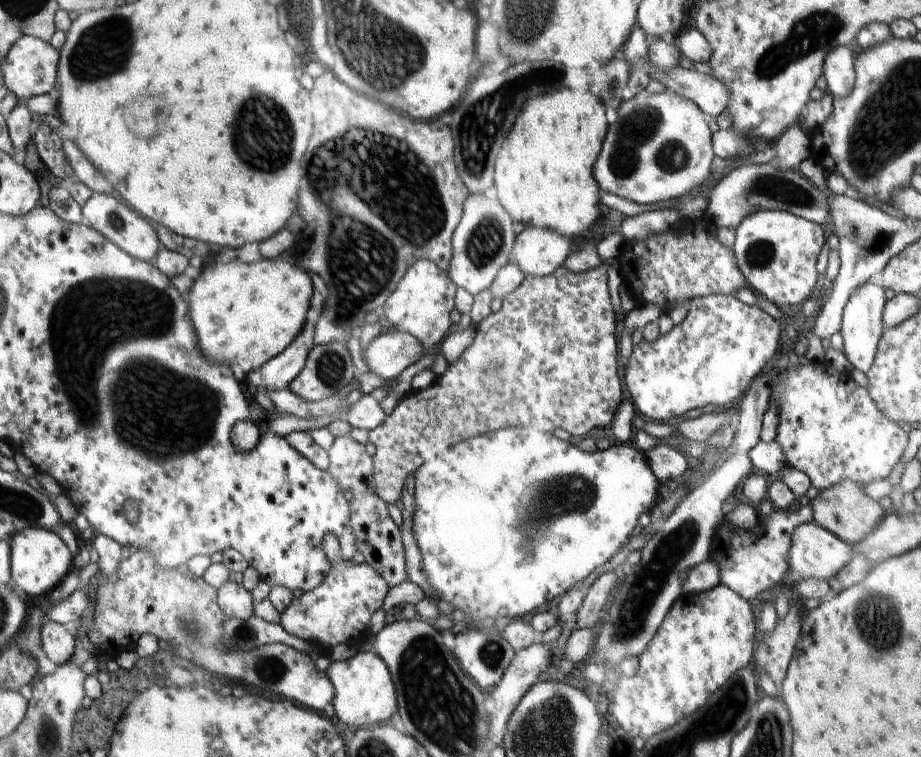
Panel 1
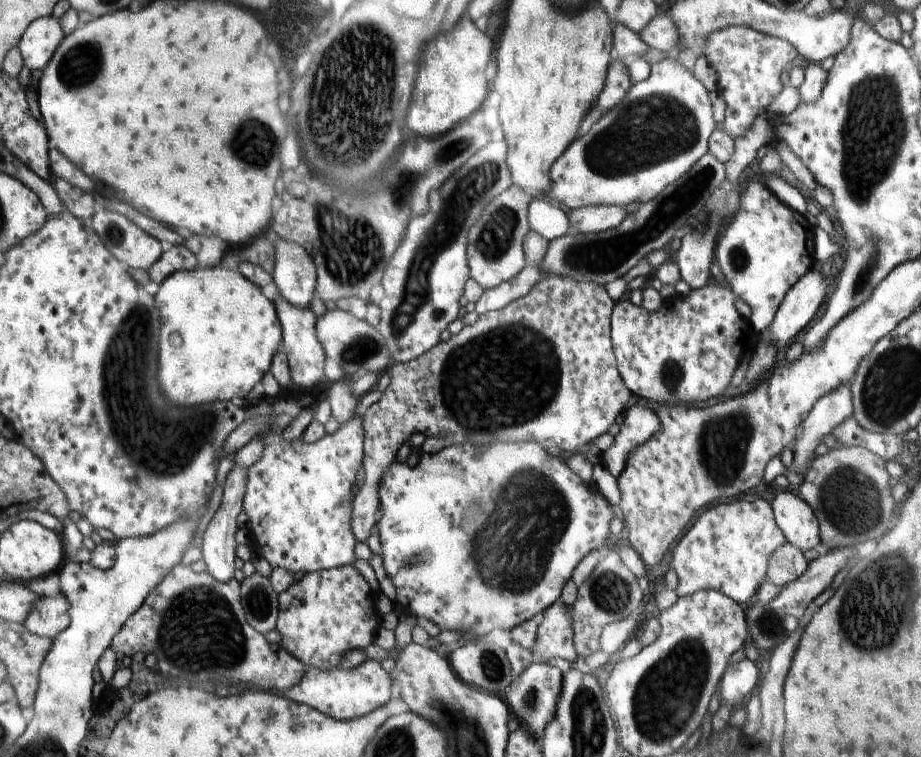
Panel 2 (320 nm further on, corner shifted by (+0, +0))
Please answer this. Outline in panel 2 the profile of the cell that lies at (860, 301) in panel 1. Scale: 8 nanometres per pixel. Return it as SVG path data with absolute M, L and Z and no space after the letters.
M850 383L838 386L836 390L820 396L814 407L808 412L792 448L792 466L789 472L803 476L810 469L814 459L814 450L822 440L832 433L838 424L853 415L852 392Z

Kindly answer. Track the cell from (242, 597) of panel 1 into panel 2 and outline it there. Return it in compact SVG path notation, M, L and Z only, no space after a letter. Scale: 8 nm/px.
M229 464L226 471L226 484L224 486L224 494L222 494L222 502L220 508L216 510L214 518L208 528L204 530L202 536L202 544L198 548L202 551L202 559L206 563L207 572L218 581L227 582L231 580L235 572L235 560L237 556L237 518L243 512L243 497L245 494L245 485L247 482L247 470L236 467L235 464Z

